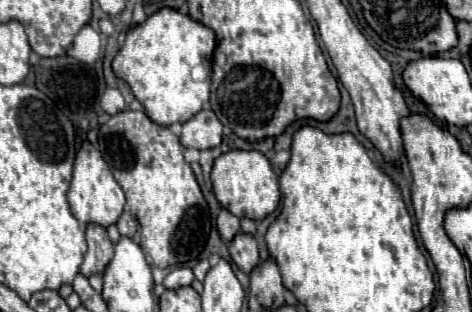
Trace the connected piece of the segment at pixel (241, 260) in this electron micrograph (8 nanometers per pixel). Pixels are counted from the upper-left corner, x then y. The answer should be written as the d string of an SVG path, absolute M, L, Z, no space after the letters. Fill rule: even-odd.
M238 232L232 238L228 250L230 250L230 256L236 262L236 266L240 270L244 270L246 274L250 274L252 268L260 262L260 258L258 258L258 246L256 246L256 240L254 240L252 234Z

